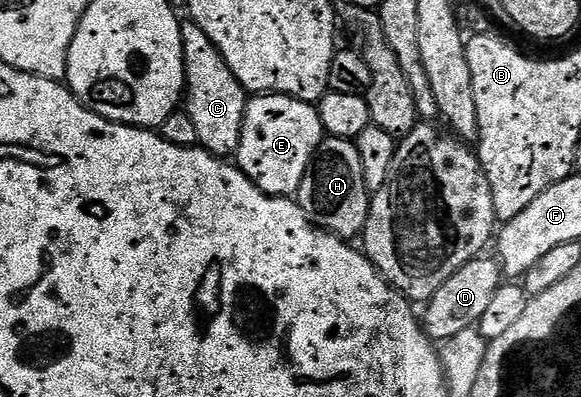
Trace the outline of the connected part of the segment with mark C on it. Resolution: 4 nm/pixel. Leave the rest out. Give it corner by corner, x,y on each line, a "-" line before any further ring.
193,21
182,23
182,52
184,53
184,69
186,70
184,110
188,113
188,117
192,117
198,146
203,151
209,151
212,155
233,156
240,145
248,92
245,87
240,85
240,81
234,76
232,69
228,69
228,61
224,61
220,49
216,49
216,45
210,40
208,33
204,33
204,29
200,29
200,25
196,25

